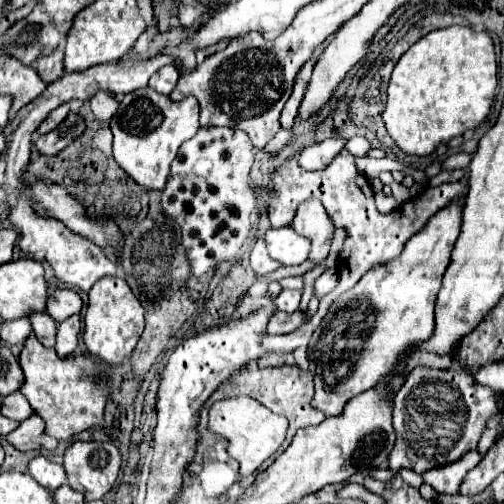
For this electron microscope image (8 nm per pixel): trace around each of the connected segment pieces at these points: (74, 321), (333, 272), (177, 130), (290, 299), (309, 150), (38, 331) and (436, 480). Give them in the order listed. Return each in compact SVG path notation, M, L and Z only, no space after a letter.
M71 316L59 324L55 350L61 358L67 358L75 352L75 348L79 346L79 332L81 332L81 318L79 316Z
M336 266L329 267L314 284L314 294L322 297L331 292L339 282L339 272Z
M141 88L127 94L115 116L111 118L113 132L113 158L115 162L143 188L163 190L169 166L177 156L179 144L193 138L199 130L199 102L195 96L187 96L179 102L173 102L169 96L163 96L151 88Z
M281 290L281 294L275 298L275 304L281 312L295 312L301 302L301 290Z
M329 138L319 144L307 146L297 156L299 166L303 166L305 170L325 170L331 164L331 158L335 158L335 154L339 154L339 150L343 150L345 144L347 138Z
M45 312L45 314L31 314L31 324L33 324L33 334L37 336L37 340L47 346L47 348L53 348L55 346L55 330L57 330L57 324L55 320Z
M471 450L469 454L465 454L459 462L429 470L423 474L425 484L433 486L439 494L459 494L459 486L467 474L467 470L475 468L477 462L481 460L477 450Z

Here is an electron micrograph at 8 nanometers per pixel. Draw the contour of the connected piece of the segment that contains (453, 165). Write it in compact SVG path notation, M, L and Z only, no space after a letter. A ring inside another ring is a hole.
M456 153L442 163L442 170L468 169L472 156L466 153Z

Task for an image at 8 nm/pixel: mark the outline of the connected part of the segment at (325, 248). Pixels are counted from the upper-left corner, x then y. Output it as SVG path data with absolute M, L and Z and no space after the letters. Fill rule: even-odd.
M307 200L297 208L295 220L291 224L297 234L311 240L309 260L321 262L329 254L329 244L333 236L333 224L319 200Z

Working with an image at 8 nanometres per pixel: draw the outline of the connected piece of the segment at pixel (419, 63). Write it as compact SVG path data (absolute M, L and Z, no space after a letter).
M465 26L433 30L415 42L393 68L387 104L385 128L395 144L413 156L427 156L439 144L477 128L495 98L497 60L487 32L473 32Z

